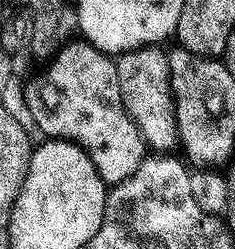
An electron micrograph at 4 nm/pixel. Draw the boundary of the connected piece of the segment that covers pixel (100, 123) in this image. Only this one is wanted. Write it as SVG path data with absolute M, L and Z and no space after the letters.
M70 39L60 46L61 49L53 57L53 62L46 67L45 73L41 73L37 78L34 79L30 85L26 84L24 86L25 93L25 103L27 107L30 108L31 119L33 120L33 125L35 129L39 132L45 133L46 138L49 139L60 139L63 141L72 141L73 144L77 145L78 148L85 150L85 153L90 159L90 163L93 165L95 171L101 176L102 181L106 186L112 187L118 185L123 179L127 179L136 171L138 167L141 166L143 158L147 153L147 146L141 139L141 133L138 132L131 118L129 118L124 109L118 104L117 90L115 88L117 83L117 66L115 64L114 58L108 53L99 51L94 45L90 45L88 41L84 39Z

